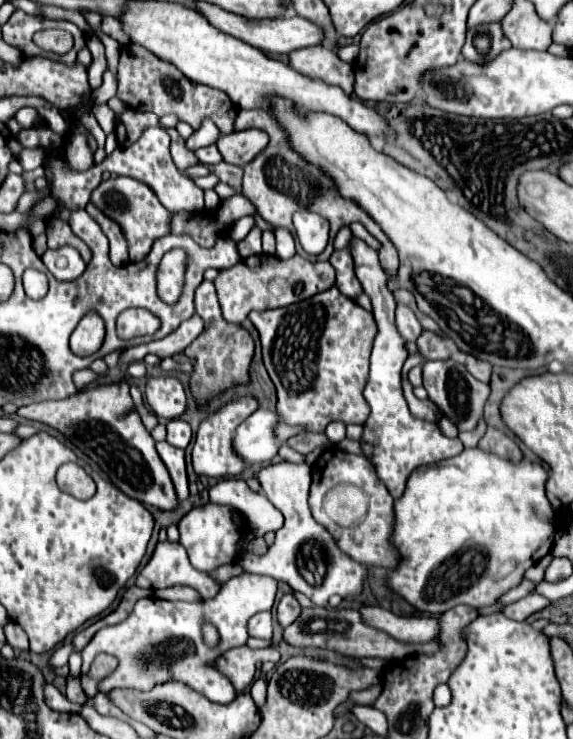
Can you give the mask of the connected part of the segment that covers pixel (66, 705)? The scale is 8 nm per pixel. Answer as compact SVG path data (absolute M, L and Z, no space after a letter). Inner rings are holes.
M47 683L45 687L45 695L47 695L47 705L55 711L69 711L69 713L79 713L83 705L79 703L71 703L57 687L53 687L51 683Z

